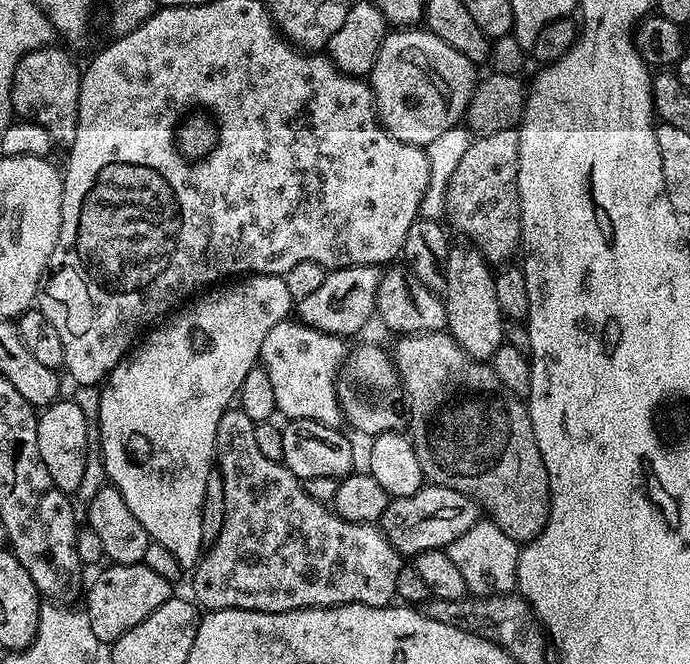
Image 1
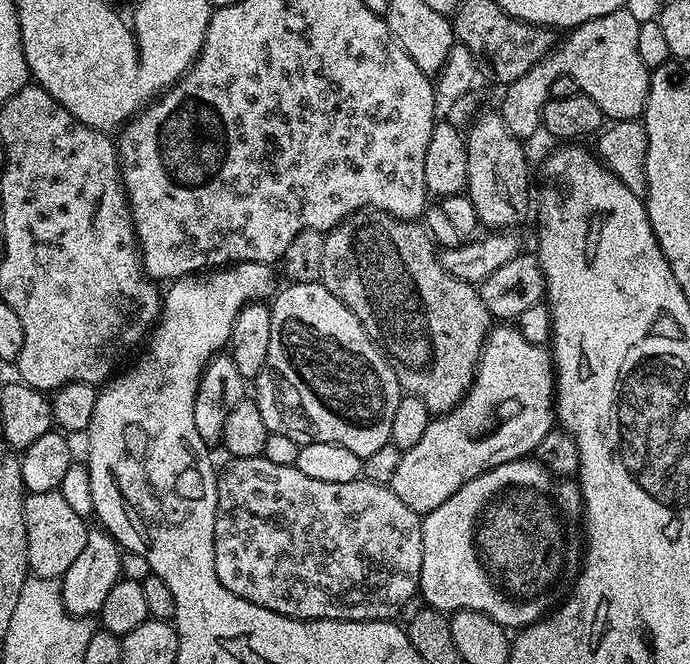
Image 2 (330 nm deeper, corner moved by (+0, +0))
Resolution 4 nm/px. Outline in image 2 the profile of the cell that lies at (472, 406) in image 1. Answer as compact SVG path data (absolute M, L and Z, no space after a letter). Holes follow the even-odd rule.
M365 208L352 216L347 216L341 224L331 228L324 237L322 270L320 271L319 283L324 284L326 290L330 290L330 294L334 294L344 303L356 315L358 322L362 322L366 334L373 340L376 347L384 353L385 358L388 359L388 364L394 370L401 389L409 396L422 398L422 402L426 402L429 413L443 414L451 412L454 402L459 401L460 397L468 392L468 387L471 386L472 379L476 376L476 364L480 361L480 355L484 349L484 341L488 339L490 317L484 305L484 300L480 297L477 285L467 284L458 278L454 278L440 265L437 245L432 237L428 235L428 229L424 227L423 223L400 220L396 216L386 214L380 208Z

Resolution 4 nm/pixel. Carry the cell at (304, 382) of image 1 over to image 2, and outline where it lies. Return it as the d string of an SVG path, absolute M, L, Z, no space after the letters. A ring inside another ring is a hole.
M288 282L285 285L285 288L283 285L275 293L274 299L270 304L272 309L272 317L270 318L270 354L266 358L266 366L254 381L254 387L256 387L254 399L258 410L262 410L262 422L266 422L269 432L286 434L286 438L294 438L299 445L337 443L338 446L344 446L346 449L352 450L354 454L361 458L374 454L376 450L386 446L392 439L390 425L394 423L394 410L398 410L398 402L402 395L402 389L394 370L389 366L388 359L385 358L384 353L376 347L373 340L366 334L362 322L358 322L356 315L337 296L330 294L330 290L326 290L324 284L319 282L314 284L293 284Z

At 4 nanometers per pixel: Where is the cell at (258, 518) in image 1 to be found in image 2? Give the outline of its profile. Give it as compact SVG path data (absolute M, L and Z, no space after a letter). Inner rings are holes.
M265 456L233 459L232 465L225 472L219 473L216 481L216 521L214 522L214 566L218 574L218 582L230 590L230 594L238 594L238 598L246 598L246 602L254 602L254 606L262 606L266 610L274 610L283 616L293 616L296 620L392 620L417 595L422 570L422 516L410 510L402 498L393 494L391 487L375 484L365 478L350 482L322 482L302 474L295 466L278 466L278 462L270 462Z

